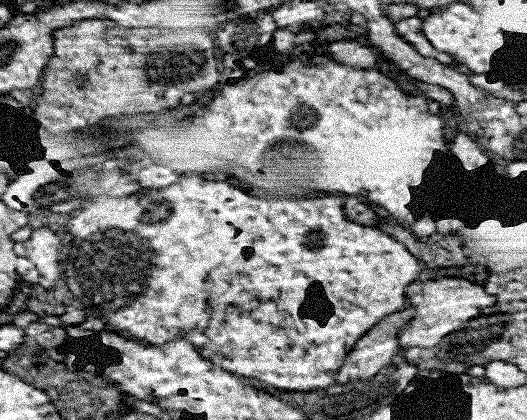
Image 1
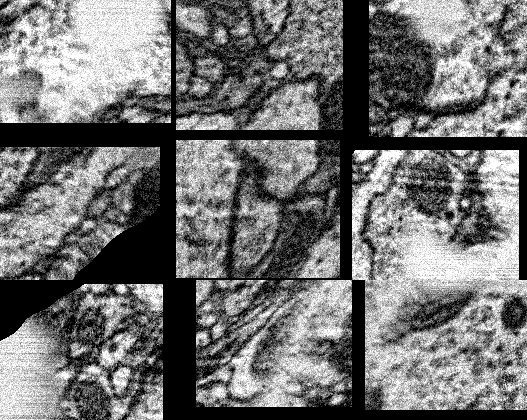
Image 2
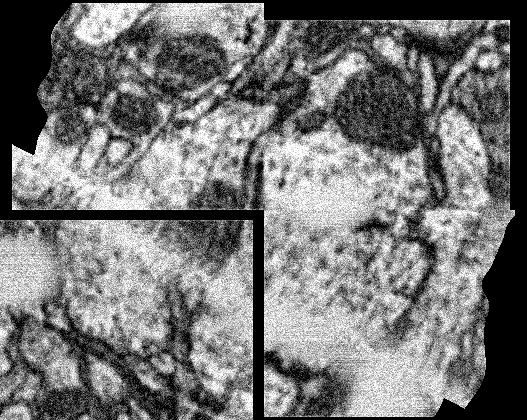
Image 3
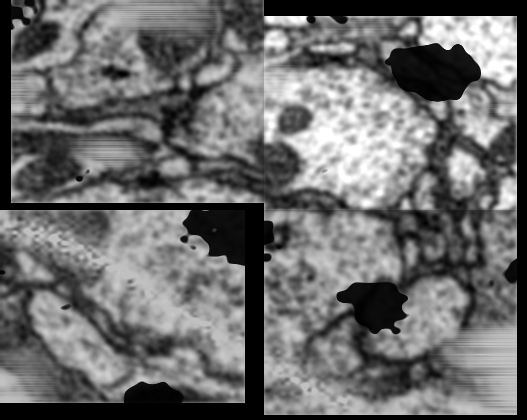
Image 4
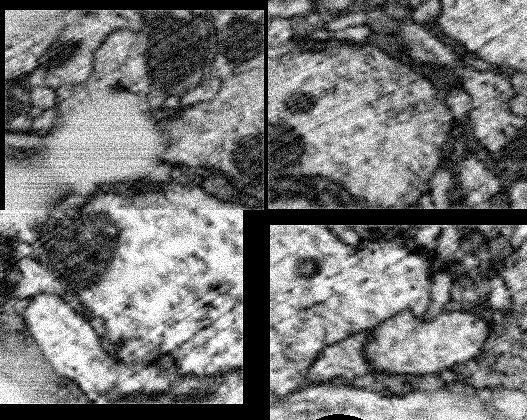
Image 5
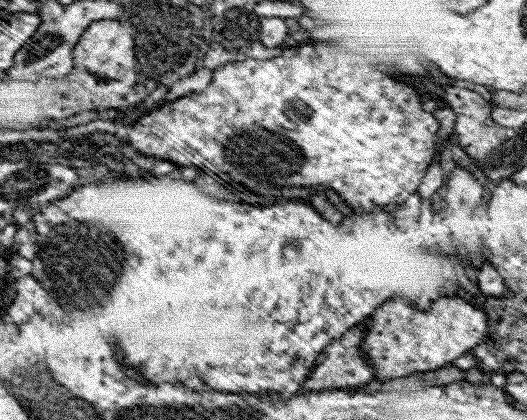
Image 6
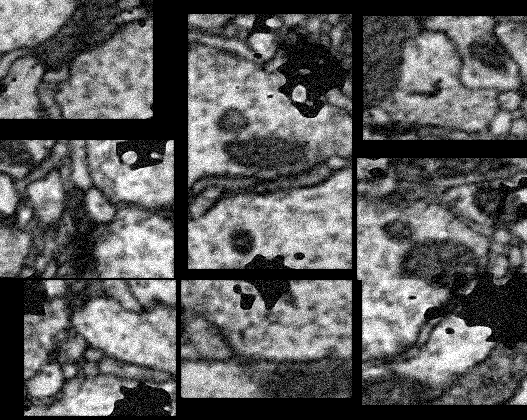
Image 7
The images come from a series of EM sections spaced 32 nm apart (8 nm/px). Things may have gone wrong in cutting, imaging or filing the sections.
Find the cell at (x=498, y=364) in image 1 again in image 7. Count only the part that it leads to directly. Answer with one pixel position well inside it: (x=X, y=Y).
(x=49, y=380)

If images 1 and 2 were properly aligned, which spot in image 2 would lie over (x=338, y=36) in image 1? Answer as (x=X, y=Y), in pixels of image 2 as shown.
(x=0, y=2)

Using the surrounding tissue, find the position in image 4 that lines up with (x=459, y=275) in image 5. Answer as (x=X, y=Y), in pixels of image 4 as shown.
(x=430, y=234)

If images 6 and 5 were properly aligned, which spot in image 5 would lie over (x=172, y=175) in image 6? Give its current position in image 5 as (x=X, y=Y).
(x=182, y=181)

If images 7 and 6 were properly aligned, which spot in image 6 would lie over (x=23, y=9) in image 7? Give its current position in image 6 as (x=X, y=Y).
(x=464, y=47)

